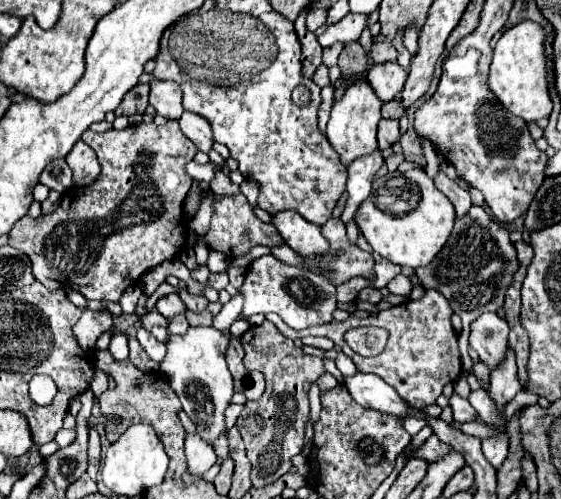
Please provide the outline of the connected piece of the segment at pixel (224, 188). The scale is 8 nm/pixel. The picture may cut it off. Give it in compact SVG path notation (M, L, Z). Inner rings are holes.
M222 169L216 171L214 179L210 181L210 191L216 193L216 195L234 195L234 193L240 193L240 187L234 185L228 175L224 175Z

